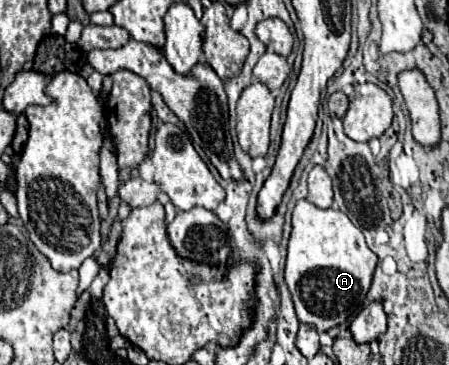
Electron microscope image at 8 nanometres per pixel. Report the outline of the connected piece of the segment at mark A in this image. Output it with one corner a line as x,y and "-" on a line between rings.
307,199
293,209
293,231
287,247
285,281
293,295
301,323
313,325
319,333
359,313
371,285
377,255
367,247
363,233
339,209
319,209

